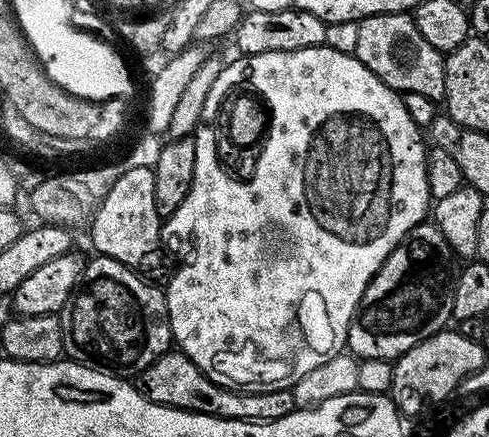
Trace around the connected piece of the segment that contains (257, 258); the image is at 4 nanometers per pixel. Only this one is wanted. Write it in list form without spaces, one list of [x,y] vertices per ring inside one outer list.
[[[322,45],[293,52],[261,52],[236,59],[236,62],[228,61],[217,80],[213,80],[213,88],[209,88],[209,96],[205,99],[203,118],[211,118],[211,114],[215,114],[219,98],[223,98],[223,90],[227,90],[231,82],[239,82],[239,78],[244,76],[255,77],[255,86],[259,86],[259,90],[263,90],[263,94],[267,94],[267,98],[271,98],[275,105],[275,130],[271,130],[267,154],[263,154],[263,162],[259,162],[256,174],[250,175],[246,180],[221,172],[221,168],[214,164],[195,166],[189,196],[185,196],[181,208],[177,208],[177,212],[173,212],[173,216],[162,223],[161,238],[166,249],[170,253],[172,250],[183,265],[172,276],[171,283],[165,286],[174,345],[214,382],[231,388],[242,388],[249,394],[260,394],[290,390],[297,384],[297,380],[301,380],[301,376],[313,372],[313,368],[325,364],[325,360],[344,353],[351,317],[359,307],[369,280],[373,280],[381,264],[385,264],[389,252],[397,248],[400,240],[428,217],[433,199],[427,183],[428,147],[423,146],[423,138],[419,135],[422,134],[421,127],[413,124],[413,116],[409,116],[405,108],[403,95],[373,76],[373,72],[369,72],[369,68],[365,68],[365,64],[361,64],[355,55],[333,52],[333,48]]]

